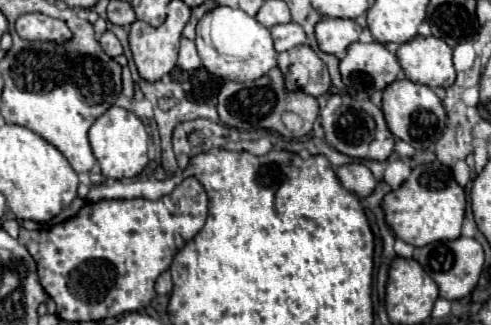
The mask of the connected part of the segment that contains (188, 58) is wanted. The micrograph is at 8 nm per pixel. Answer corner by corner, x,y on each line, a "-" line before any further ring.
181,38
181,46
179,46
179,62
177,66
181,70
197,70
201,68
201,58
195,50
195,42
193,40
187,40
187,38

